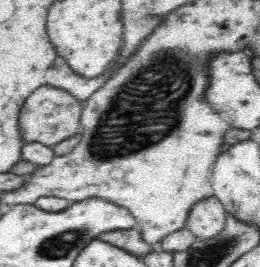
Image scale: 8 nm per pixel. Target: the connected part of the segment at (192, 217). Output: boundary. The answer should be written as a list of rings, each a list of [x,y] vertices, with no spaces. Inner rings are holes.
[[[214,196],[198,201],[188,211],[184,228],[197,239],[211,239],[225,227],[229,215]]]

